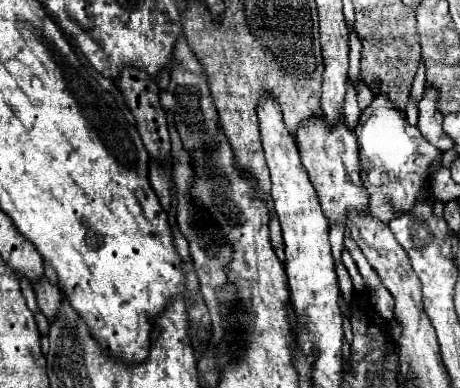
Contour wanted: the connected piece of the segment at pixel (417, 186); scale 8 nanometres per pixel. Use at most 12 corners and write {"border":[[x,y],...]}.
{"border":[[386,94],[354,132],[368,210],[390,222],[442,154]]}

